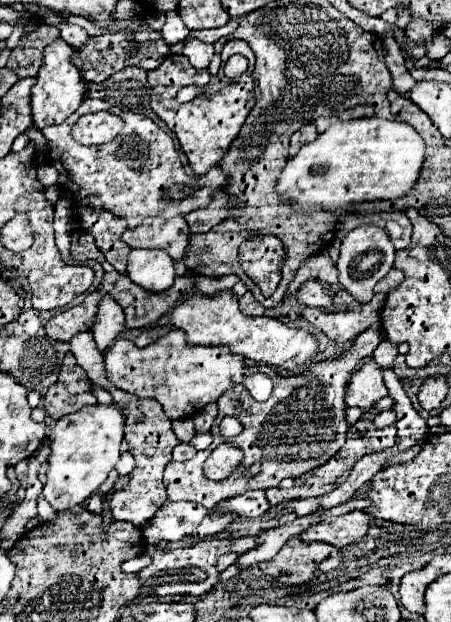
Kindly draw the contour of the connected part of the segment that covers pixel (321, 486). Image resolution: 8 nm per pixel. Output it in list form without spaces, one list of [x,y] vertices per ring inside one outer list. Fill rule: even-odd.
[[[359,419],[355,425],[349,427],[347,431],[347,441],[345,445],[321,467],[317,469],[311,469],[309,473],[303,473],[301,477],[295,479],[295,485],[291,489],[277,489],[277,487],[271,487],[267,489],[267,497],[269,497],[269,503],[275,507],[283,501],[291,501],[291,499],[305,499],[305,497],[321,497],[325,493],[331,493],[333,489],[337,489],[347,477],[349,477],[349,471],[351,467],[363,457],[363,455],[369,455],[369,453],[377,453],[377,451],[385,451],[389,447],[395,445],[395,439],[397,439],[397,429],[391,425],[391,427],[385,427],[385,429],[377,429],[373,425],[373,421],[369,419]]]

